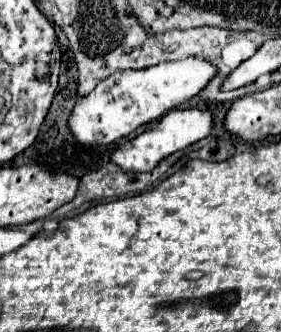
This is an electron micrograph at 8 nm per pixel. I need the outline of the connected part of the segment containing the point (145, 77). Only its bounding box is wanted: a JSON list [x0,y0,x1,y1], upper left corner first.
[68,57,218,145]

